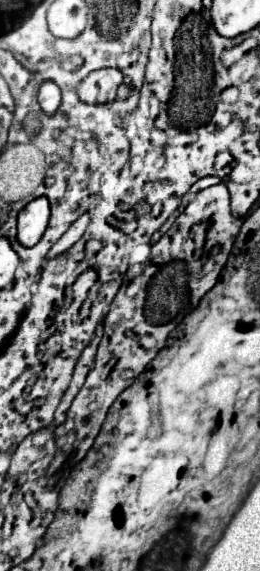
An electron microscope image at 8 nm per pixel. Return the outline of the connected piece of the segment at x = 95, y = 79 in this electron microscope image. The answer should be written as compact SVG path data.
M100 68L90 72L78 86L78 98L86 104L102 104L116 98L118 86L124 84L124 76L116 68Z

